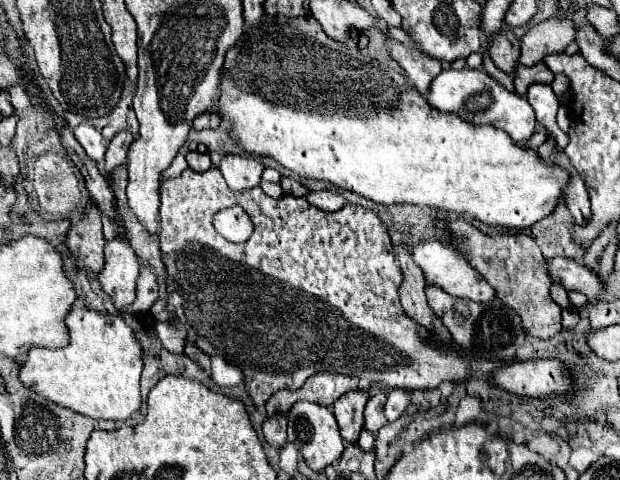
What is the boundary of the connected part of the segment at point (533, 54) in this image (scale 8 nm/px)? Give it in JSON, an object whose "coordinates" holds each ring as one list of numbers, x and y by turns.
{"coordinates":[[546,19,538,25,532,25,520,41,520,63,536,65,550,53,560,53,568,43,574,41,574,25,566,25,566,21]]}

